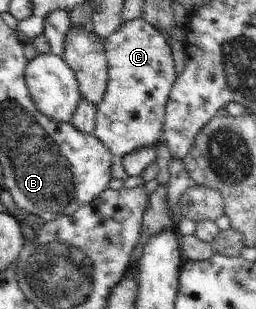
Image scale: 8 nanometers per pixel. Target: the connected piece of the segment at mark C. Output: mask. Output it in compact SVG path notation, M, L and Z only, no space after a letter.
M141 17L125 22L103 41L109 68L108 82L96 107L96 126L92 134L115 158L157 146L163 139L167 102L178 77L167 40Z

